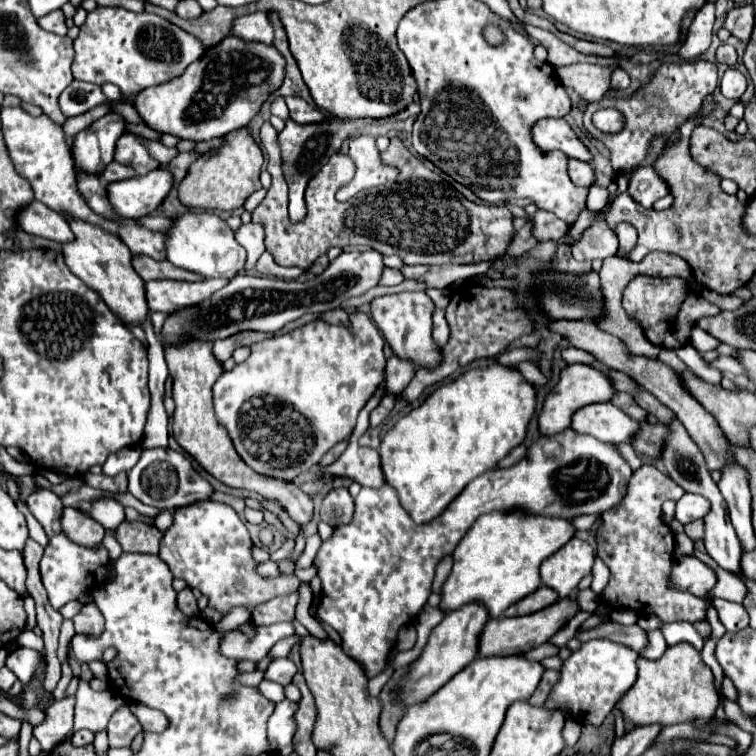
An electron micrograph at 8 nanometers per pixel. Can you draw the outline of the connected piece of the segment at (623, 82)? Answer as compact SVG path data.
M617 68L615 76L611 78L611 88L609 90L625 90L625 88L629 88L629 84L631 84L631 80L629 80L627 72L623 68Z

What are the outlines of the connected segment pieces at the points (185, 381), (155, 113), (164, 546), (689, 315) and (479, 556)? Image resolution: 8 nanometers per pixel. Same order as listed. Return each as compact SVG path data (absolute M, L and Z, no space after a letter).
M187 340L187 344L185 342L181 342L181 344L163 342L163 344L165 344L165 350L167 350L165 358L167 358L167 364L169 364L169 374L173 376L175 412L173 412L171 432L173 432L173 438L177 440L177 444L189 456L193 456L205 472L209 472L213 478L217 478L225 486L257 492L263 498L275 498L275 500L281 502L283 510L291 516L291 520L295 520L301 528L305 524L309 524L311 518L313 518L313 500L307 494L303 494L291 482L259 476L257 472L247 468L243 464L243 460L239 458L239 454L235 452L235 448L231 444L231 438L227 436L225 428L221 428L217 424L217 418L213 414L211 388L213 388L215 380L219 378L219 374L223 372L223 366L215 360L215 356L211 352L213 344L211 342L201 342L201 340Z
M227 36L223 42L207 48L205 54L189 64L175 80L139 92L133 106L153 130L173 136L183 134L185 140L201 142L247 128L283 80L285 58L273 44L245 42L237 36Z
M195 502L191 506L175 510L173 526L163 534L159 558L169 566L175 578L183 578L189 588L199 588L209 596L209 604L227 614L233 606L257 606L275 596L289 594L299 586L299 580L291 576L261 578L251 558L251 538L237 512L221 502Z
M637 276L629 282L629 286L623 292L623 308L627 316L641 326L645 338L651 344L671 350L681 348L691 340L691 328L697 324L697 320L721 312L719 306L707 302L703 296L697 298L697 294L689 290L683 278L649 278L649 276Z
M491 512L479 516L453 552L453 572L441 594L441 610L455 610L469 602L481 602L493 618L499 618L511 604L529 596L541 586L539 566L575 536L571 520L527 516L527 512Z

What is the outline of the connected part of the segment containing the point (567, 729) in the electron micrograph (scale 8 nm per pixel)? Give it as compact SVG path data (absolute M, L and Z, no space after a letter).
M567 718L565 720L565 726L563 726L563 738L565 738L565 744L571 746L579 740L579 732L581 732L581 724L575 722L573 718Z

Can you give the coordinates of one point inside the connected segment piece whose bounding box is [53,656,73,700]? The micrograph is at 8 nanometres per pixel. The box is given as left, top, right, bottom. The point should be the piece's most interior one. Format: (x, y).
(67, 672)

